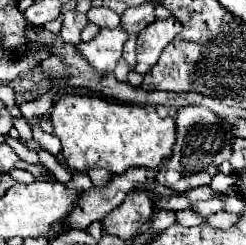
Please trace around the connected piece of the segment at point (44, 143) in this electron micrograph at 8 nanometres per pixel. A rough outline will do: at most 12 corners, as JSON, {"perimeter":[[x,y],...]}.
{"perimeter":[[33,125],[33,139],[51,155],[61,151],[55,135],[45,133],[39,125]]}

